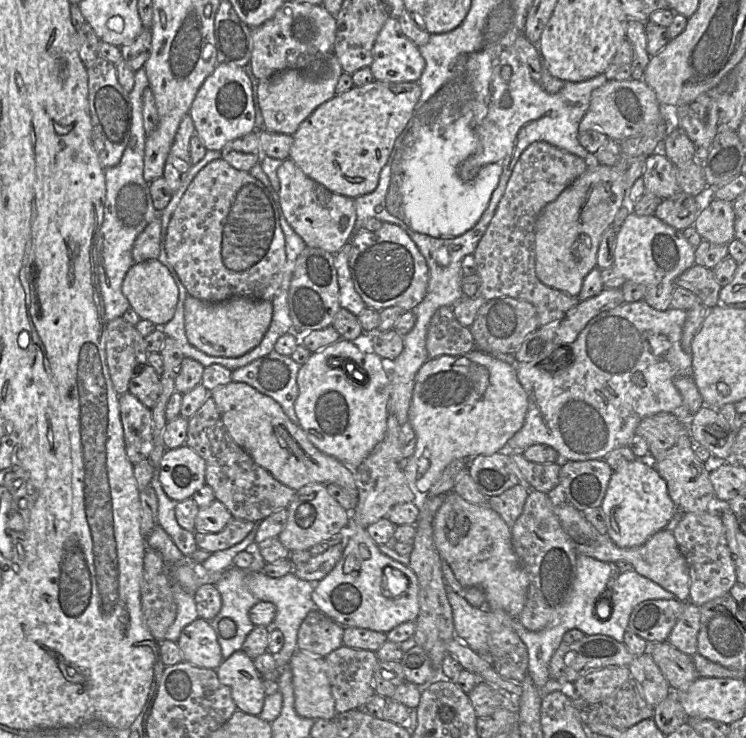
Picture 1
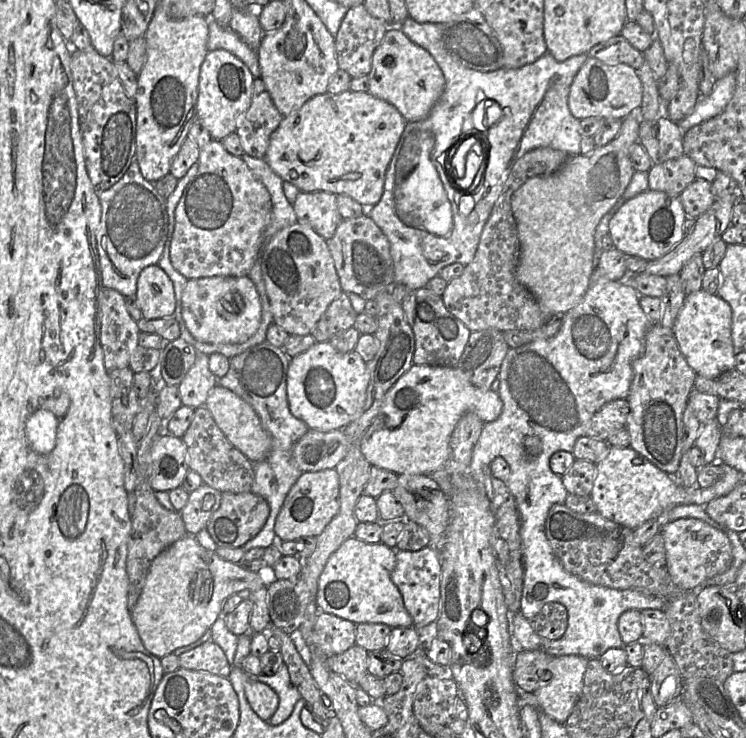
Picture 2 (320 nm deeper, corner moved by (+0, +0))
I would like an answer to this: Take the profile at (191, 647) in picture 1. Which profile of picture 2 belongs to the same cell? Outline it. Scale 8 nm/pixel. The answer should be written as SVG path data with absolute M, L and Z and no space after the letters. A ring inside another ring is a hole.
M211 640L183 652L178 658L181 668L209 672L223 677L228 677L230 674L231 665L225 653Z

